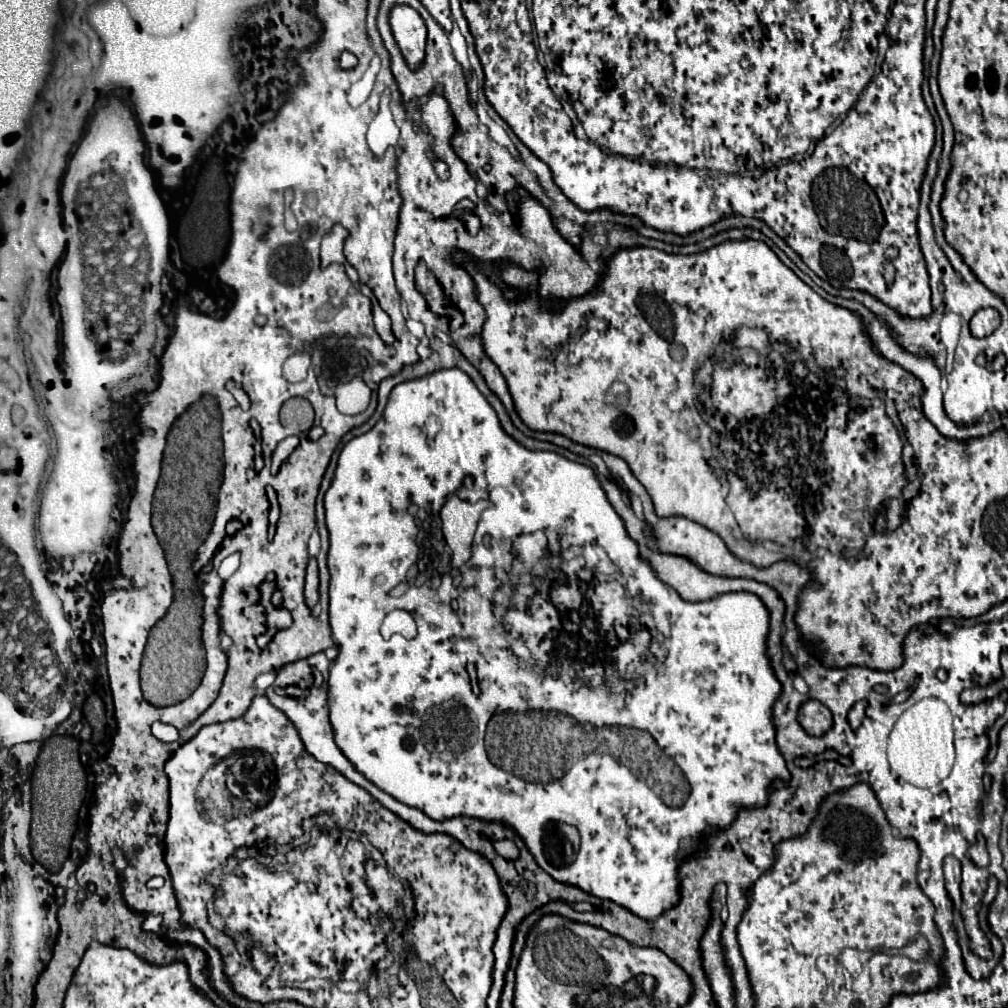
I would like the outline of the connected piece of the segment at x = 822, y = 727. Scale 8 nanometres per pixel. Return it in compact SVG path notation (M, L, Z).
M807 699L799 709L799 723L809 735L821 737L823 733L827 733L831 729L833 715L823 703L819 703L815 699Z

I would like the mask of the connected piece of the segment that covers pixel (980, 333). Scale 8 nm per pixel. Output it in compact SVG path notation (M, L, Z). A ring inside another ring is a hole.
M981 309L973 315L969 327L971 327L971 335L973 337L987 337L991 335L1001 323L1001 317L995 309Z

